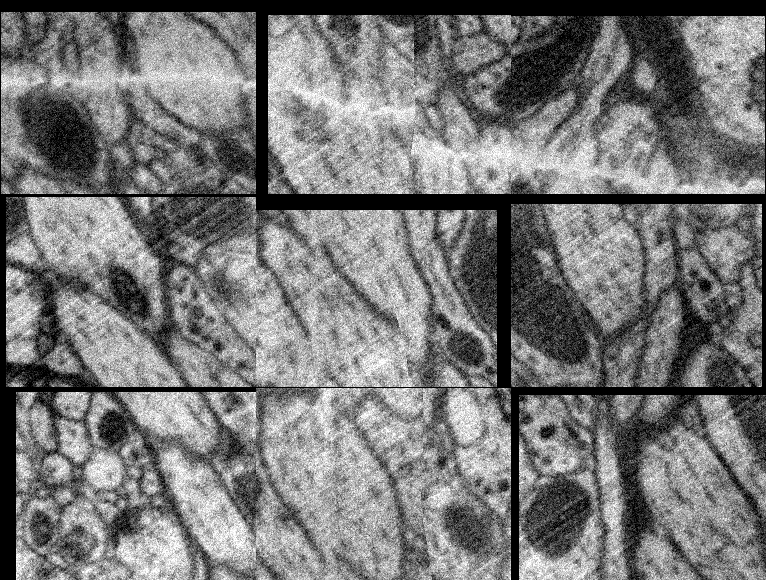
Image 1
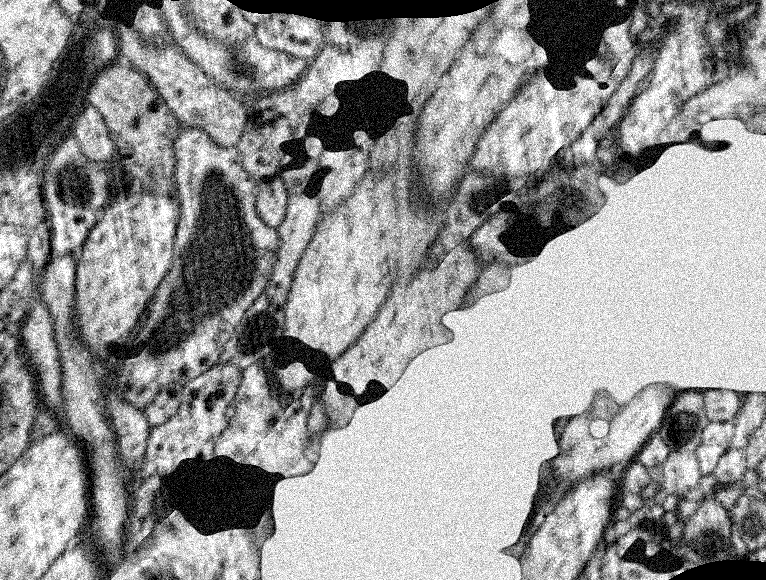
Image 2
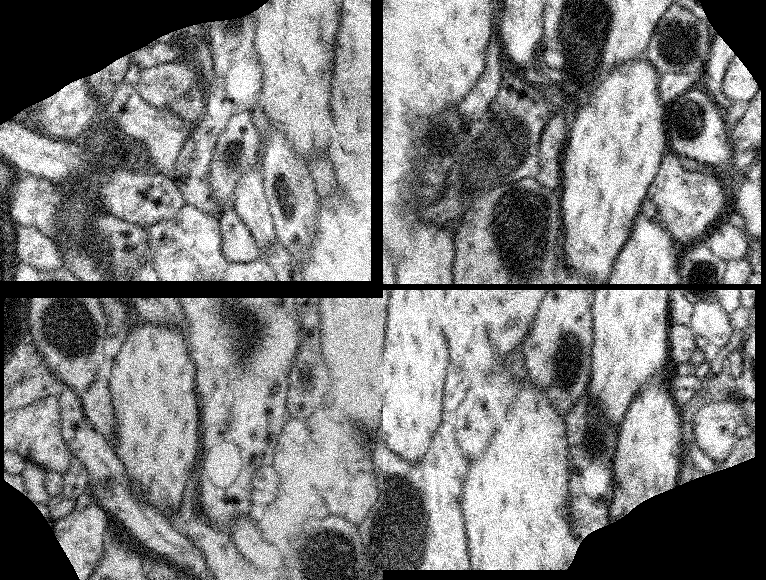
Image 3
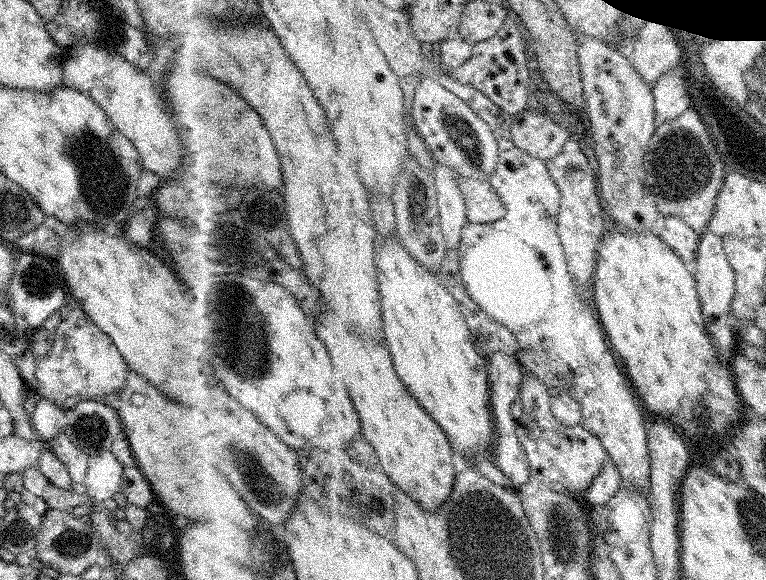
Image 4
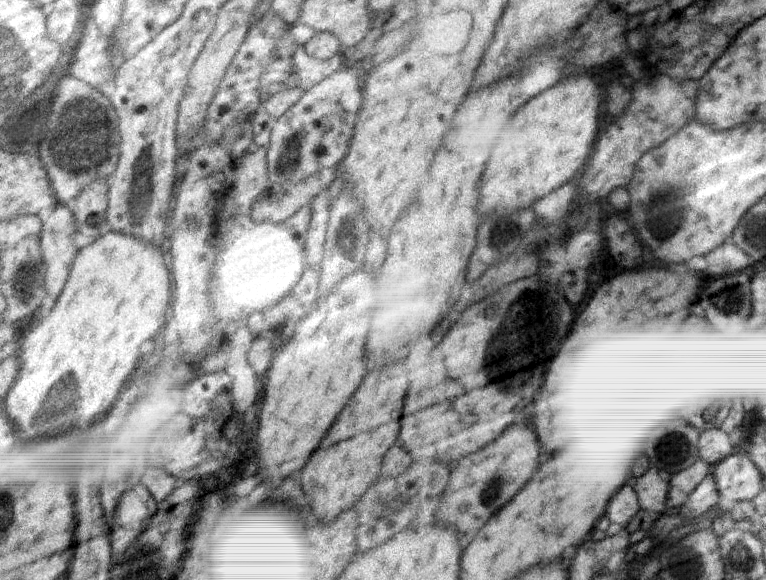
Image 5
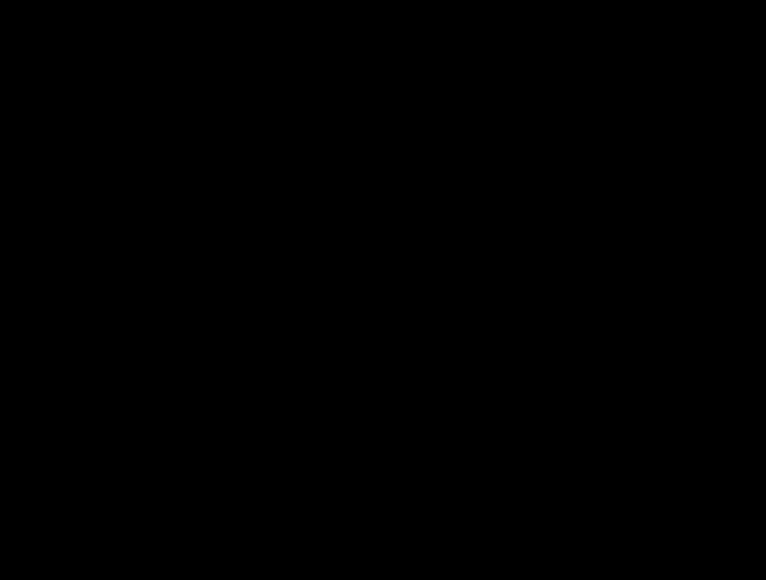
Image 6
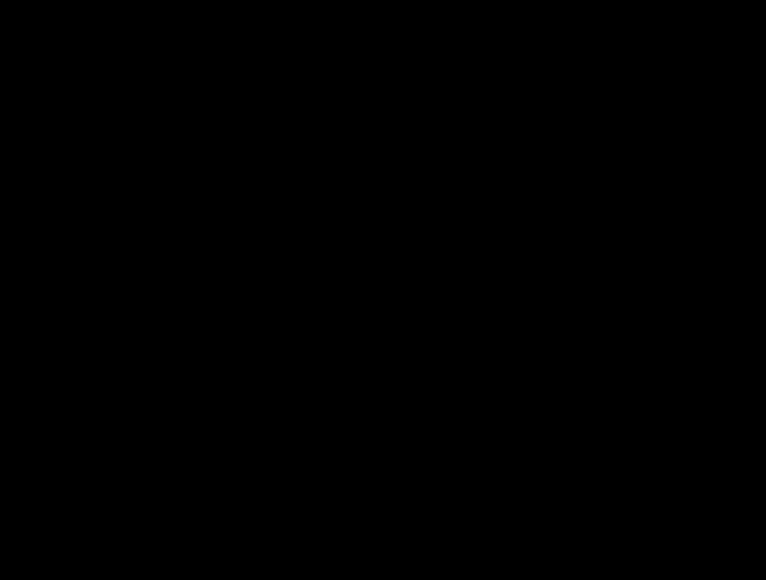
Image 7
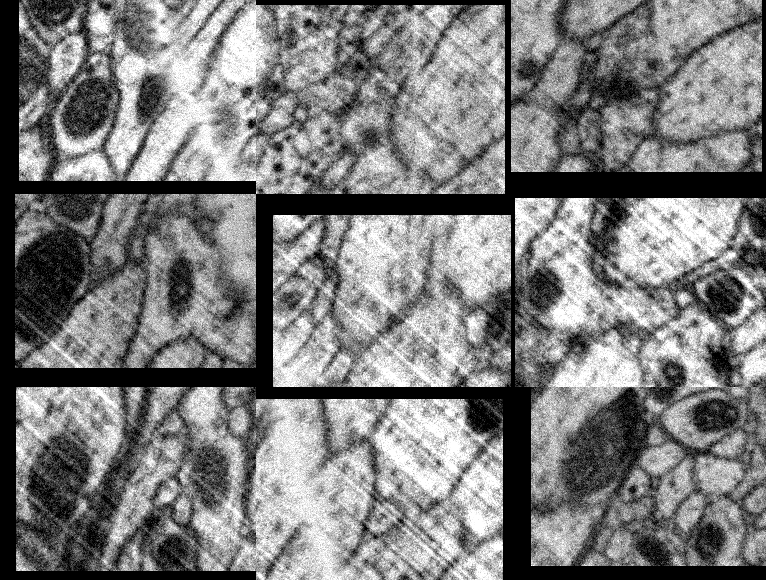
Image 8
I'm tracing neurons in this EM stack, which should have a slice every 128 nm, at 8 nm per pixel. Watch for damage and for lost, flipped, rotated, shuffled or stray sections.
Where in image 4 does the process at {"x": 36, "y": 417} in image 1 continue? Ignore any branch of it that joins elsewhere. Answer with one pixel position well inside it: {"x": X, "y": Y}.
{"x": 8, "y": 392}

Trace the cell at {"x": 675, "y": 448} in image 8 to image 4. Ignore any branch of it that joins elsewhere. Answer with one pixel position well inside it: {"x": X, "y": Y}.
{"x": 101, "y": 474}

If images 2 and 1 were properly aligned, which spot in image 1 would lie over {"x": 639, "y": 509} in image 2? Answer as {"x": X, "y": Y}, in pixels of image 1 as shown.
{"x": 150, "y": 513}

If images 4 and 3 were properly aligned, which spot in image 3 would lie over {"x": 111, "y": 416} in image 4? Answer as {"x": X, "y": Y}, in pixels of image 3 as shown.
{"x": 682, "y": 274}

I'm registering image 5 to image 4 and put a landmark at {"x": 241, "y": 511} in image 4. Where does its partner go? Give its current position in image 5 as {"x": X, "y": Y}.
{"x": 515, "y": 508}

